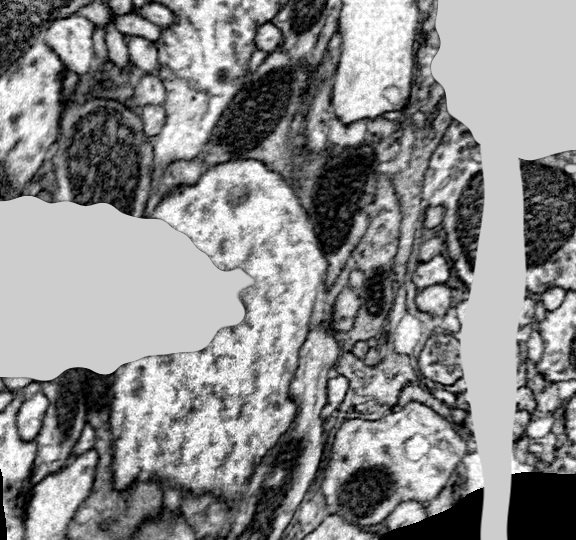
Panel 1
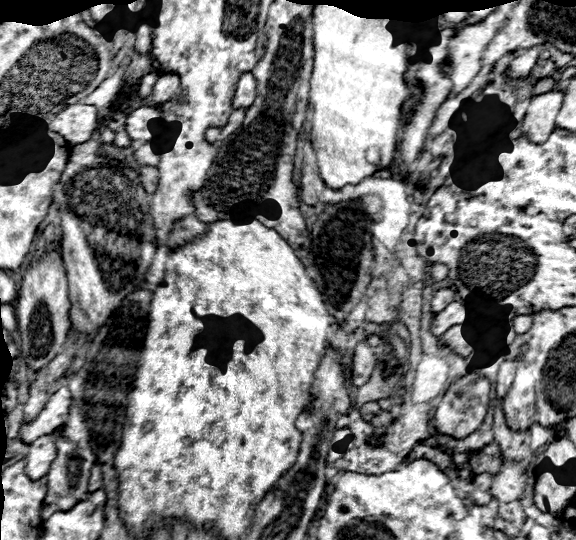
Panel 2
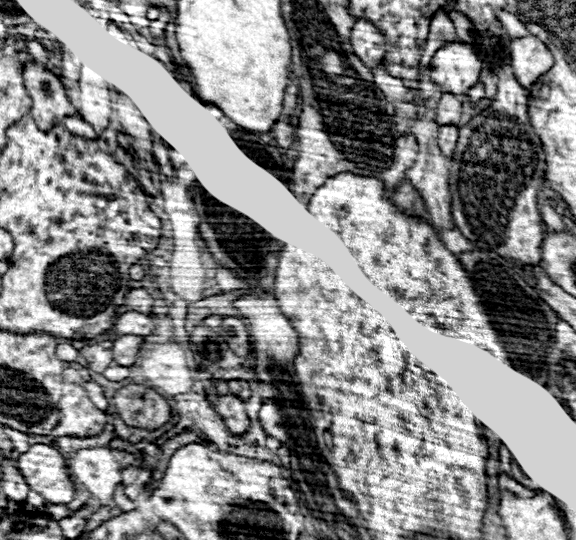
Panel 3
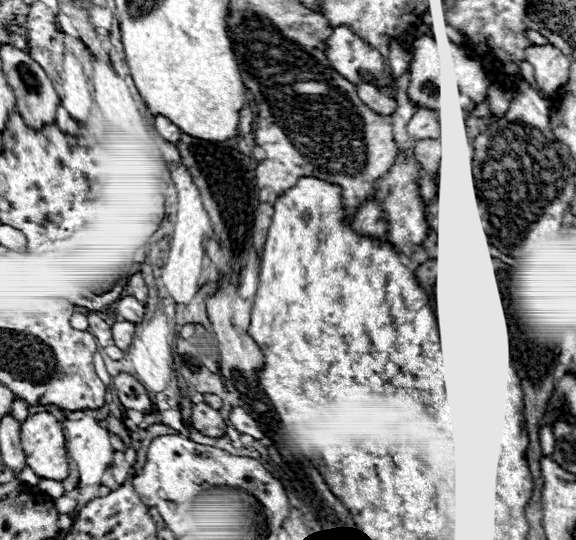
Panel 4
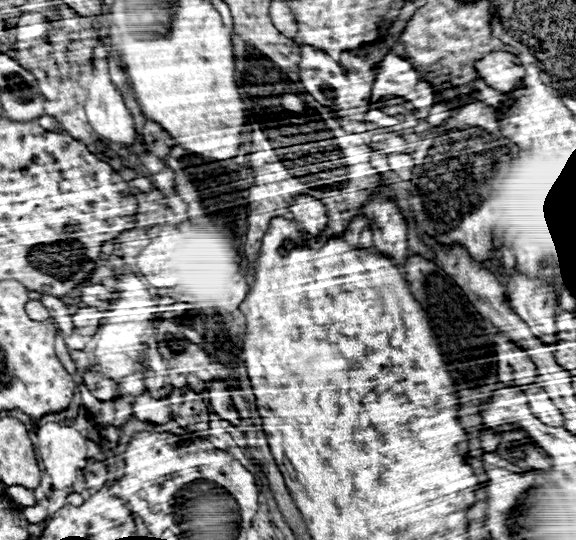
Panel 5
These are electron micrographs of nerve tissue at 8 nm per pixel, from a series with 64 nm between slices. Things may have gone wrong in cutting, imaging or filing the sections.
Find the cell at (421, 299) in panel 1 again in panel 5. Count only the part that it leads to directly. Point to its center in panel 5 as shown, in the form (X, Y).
(86, 320)

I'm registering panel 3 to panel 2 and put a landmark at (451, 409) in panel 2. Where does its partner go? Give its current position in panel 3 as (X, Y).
(156, 404)

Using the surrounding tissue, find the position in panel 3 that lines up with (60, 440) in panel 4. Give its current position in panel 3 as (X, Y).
(57, 466)

